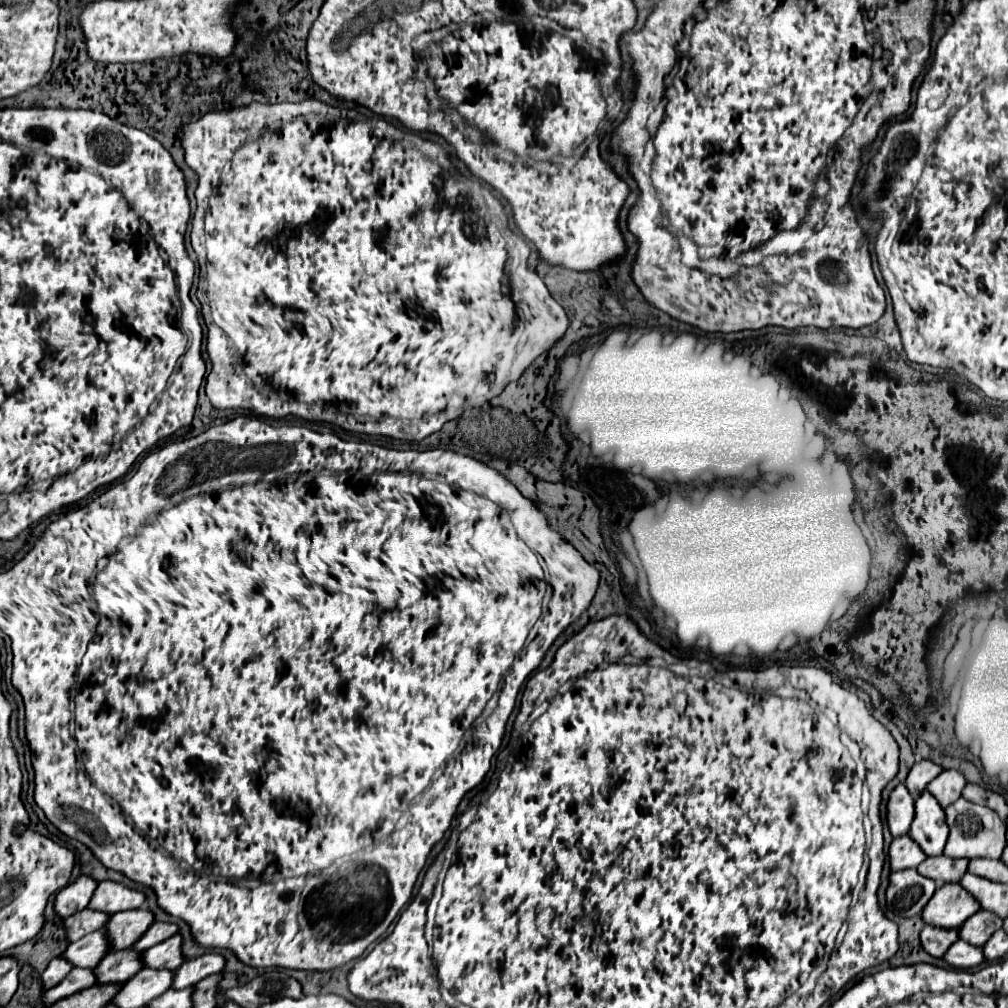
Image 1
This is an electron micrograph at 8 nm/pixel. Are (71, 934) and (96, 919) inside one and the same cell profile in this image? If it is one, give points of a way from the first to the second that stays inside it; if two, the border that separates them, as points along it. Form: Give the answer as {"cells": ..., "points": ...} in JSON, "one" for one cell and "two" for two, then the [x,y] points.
{"cells":"one","points":[[76,920]]}

